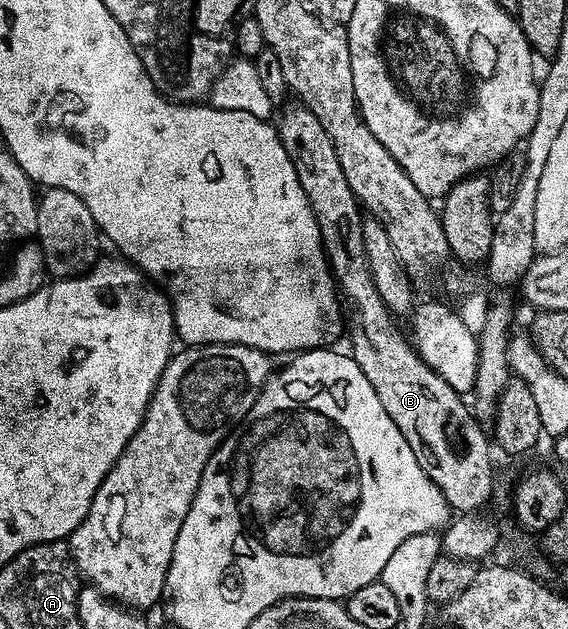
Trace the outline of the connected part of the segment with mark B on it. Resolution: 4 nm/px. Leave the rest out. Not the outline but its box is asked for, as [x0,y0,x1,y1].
[279,104,494,514]

